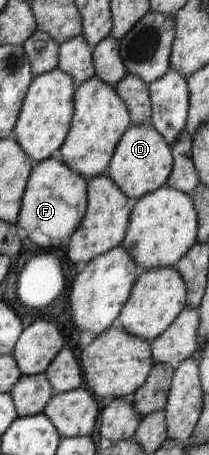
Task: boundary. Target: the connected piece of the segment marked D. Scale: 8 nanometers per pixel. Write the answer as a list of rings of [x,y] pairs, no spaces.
[[[133,124],[119,140],[105,174],[133,202],[163,187],[173,168],[170,144],[150,125]]]

